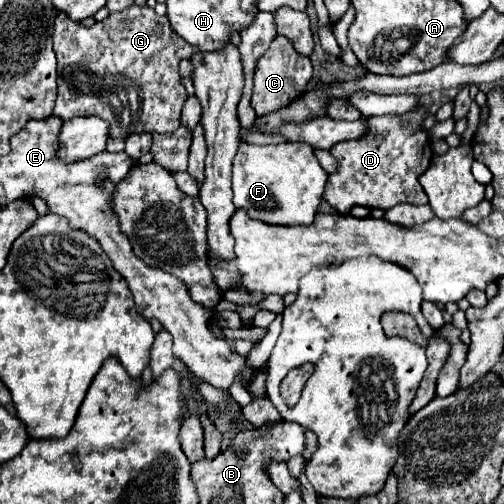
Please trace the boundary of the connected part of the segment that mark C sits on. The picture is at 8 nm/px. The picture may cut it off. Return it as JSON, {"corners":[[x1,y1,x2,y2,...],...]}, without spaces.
{"corners":[[276,36,264,56,256,64,254,72,254,92,252,92,252,108,258,116,264,116,266,112,274,112,282,106,286,106,292,98,300,96,306,90,308,80,312,78,312,64,308,56,298,54,292,48,292,42,284,36]]}

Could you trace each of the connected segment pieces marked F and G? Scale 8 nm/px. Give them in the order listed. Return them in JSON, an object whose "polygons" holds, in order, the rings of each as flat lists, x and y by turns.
{"polygons":[[[304,142,270,146,240,144,232,170,234,204,266,224,312,224,316,208,322,200,326,178,328,174,320,168,312,146]],[[136,6,110,14,106,20,86,28,80,22,70,20,64,12,54,22,54,52,58,58,58,98,54,116,70,120,72,116,98,116,110,124,112,138,126,138,132,132,174,132,180,126,182,106,188,98,182,86,178,64,184,58,200,52,190,44,184,44,176,32,172,32,168,18,158,16,148,6]]]}

